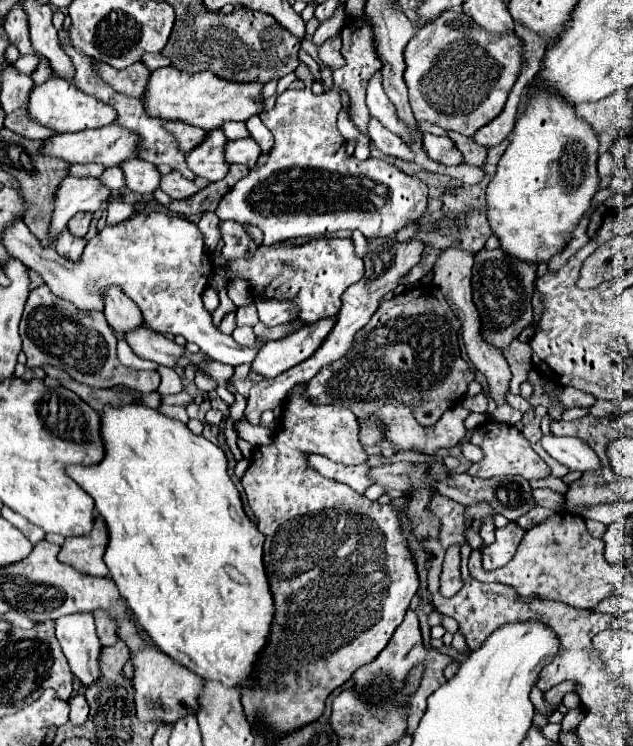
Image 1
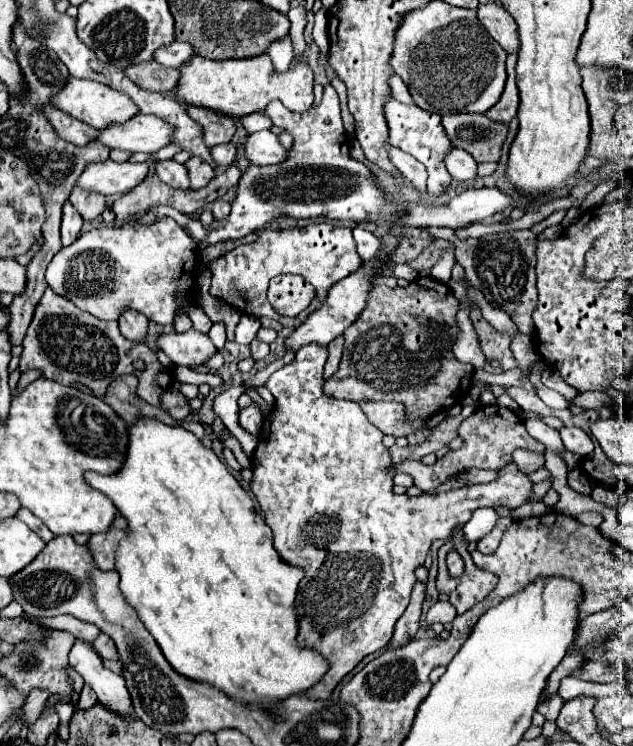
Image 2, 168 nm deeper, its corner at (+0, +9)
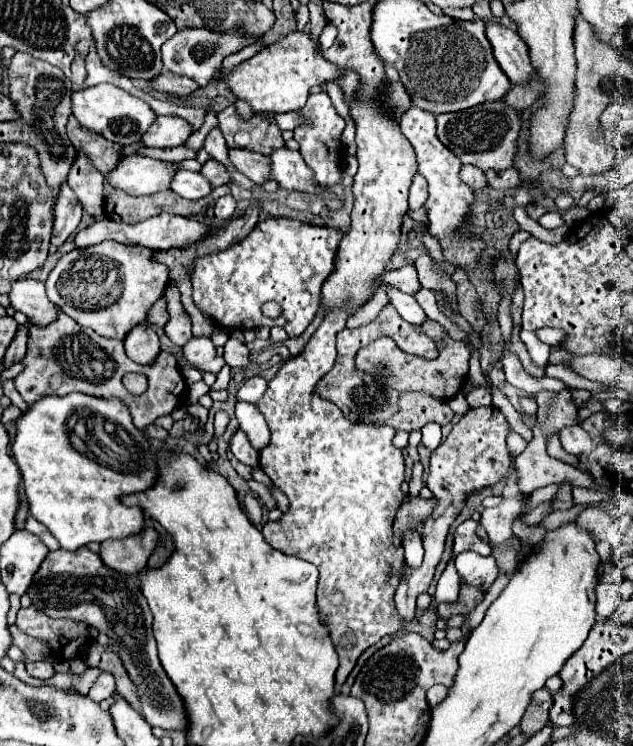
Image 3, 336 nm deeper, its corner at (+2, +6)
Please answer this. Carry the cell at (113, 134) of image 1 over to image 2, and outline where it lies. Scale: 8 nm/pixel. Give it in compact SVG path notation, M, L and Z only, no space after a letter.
M138 113L124 125L112 125L100 131L98 141L108 145L110 149L122 149L132 153L156 153L172 141L172 133L174 125L166 123L164 119L156 115Z

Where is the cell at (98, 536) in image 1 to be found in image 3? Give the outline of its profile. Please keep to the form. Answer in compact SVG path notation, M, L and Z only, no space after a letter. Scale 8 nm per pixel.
M146 526L138 534L130 534L122 540L106 540L100 544L100 558L104 566L122 574L138 574L152 550L156 548L158 532L152 526Z

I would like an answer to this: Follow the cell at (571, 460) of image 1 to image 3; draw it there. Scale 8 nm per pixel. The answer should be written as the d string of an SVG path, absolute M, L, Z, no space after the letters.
M578 424L566 426L564 430L558 432L558 436L568 454L580 456L580 454L588 454L594 450L594 442L592 442L590 434L586 430L582 430L582 426L578 426Z

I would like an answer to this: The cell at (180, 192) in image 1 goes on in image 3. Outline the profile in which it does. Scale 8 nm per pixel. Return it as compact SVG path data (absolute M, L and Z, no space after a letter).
M212 158L202 164L200 174L210 182L212 188L222 186L222 184L230 184L230 174L226 172L226 168L220 166L220 162L216 162L216 160L212 160Z

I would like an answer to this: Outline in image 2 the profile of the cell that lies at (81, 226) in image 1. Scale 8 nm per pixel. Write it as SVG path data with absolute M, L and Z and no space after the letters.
M74 187L72 195L70 195L70 201L80 211L80 215L84 219L96 219L106 209L104 195L98 195L96 191L82 191L80 187Z

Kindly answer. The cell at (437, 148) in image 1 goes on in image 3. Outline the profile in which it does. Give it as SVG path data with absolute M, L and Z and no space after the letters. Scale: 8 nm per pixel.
M462 164L460 168L460 180L464 184L468 184L472 190L482 190L486 184L486 178L484 178L484 172L476 166L470 166L470 164Z

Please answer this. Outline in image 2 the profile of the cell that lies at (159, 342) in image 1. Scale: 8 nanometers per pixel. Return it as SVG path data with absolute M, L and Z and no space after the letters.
M190 329L186 333L166 333L158 337L158 347L174 361L174 365L204 365L218 349L206 333Z

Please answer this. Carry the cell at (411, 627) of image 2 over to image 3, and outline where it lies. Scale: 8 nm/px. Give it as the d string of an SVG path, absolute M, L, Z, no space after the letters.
M494 406L484 408L472 408L458 424L454 424L448 438L432 452L430 456L430 474L426 480L426 486L430 492L438 498L438 508L432 512L432 518L422 526L422 544L424 544L424 562L416 570L406 570L404 578L400 580L400 586L396 590L396 608L402 618L402 628L408 628L410 622L416 618L416 598L430 588L430 582L434 578L436 564L442 558L444 552L444 540L448 534L448 528L456 520L458 512L462 510L468 490L478 490L488 484L500 482L508 468L510 458L506 450L506 438L510 434L510 424L504 418L504 414Z

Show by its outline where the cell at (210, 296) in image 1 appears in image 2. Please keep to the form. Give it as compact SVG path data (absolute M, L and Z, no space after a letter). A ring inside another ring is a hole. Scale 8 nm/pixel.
M316 223L316 225L308 225L308 227L290 227L290 229L266 227L266 229L258 231L258 239L254 243L240 245L210 263L210 271L212 271L210 293L214 297L222 299L224 303L232 305L240 313L248 313L256 319L260 319L260 317L276 319L284 327L296 329L306 321L306 317L314 309L320 307L322 299L326 299L328 289L334 283L338 283L340 279L348 277L352 271L356 271L360 267L360 263L362 263L362 259L356 253L356 241L352 237L350 227L338 227L338 225L330 225L330 223ZM282 273L302 275L308 283L312 283L316 287L316 297L296 317L278 315L274 311L274 307L270 305L270 301L266 299L270 279L276 275L282 275Z

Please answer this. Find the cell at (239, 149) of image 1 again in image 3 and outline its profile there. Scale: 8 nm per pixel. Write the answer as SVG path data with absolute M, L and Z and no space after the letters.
M284 146L276 148L270 154L270 172L284 190L312 190L312 194L326 200L330 210L342 206L342 200L332 196L328 190L316 190L316 186L312 186L312 172L308 170L308 166L304 166L298 150L288 150Z

